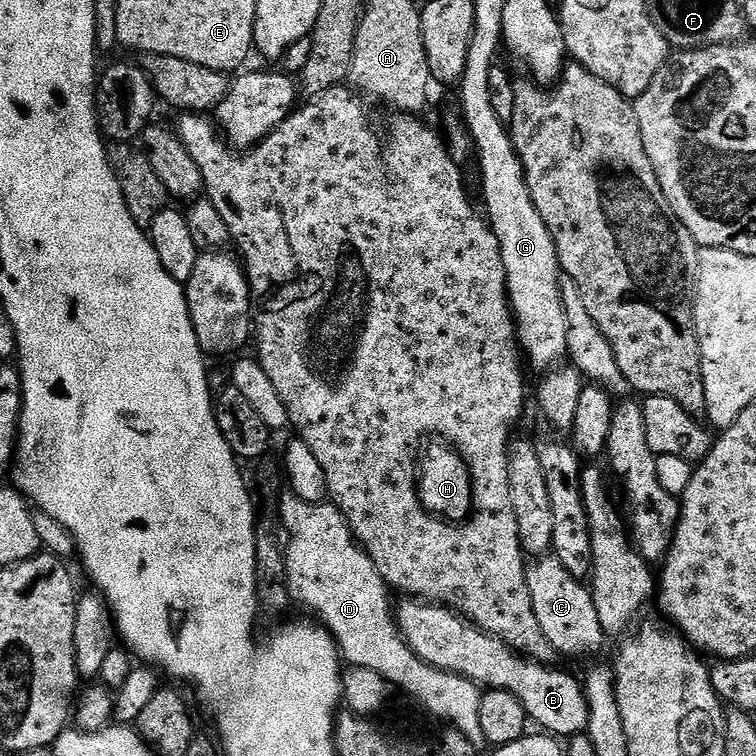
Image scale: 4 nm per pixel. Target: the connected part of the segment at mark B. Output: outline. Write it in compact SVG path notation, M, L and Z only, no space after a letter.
M404 598L401 601L394 612L396 626L404 636L404 641L414 650L414 654L418 654L418 658L422 658L430 666L440 668L444 672L464 676L481 689L497 688L514 694L514 698L518 698L518 702L526 710L529 721L535 727L536 724L540 727L537 729L543 730L553 737L571 738L587 729L588 703L579 679L575 680L574 677L567 676L566 673L559 672L556 668L548 668L552 666L545 666L543 663L529 660L523 655L513 652L497 636L491 636L489 632L482 631L481 628L461 616L459 612L454 612L447 606L425 602L419 598Z

